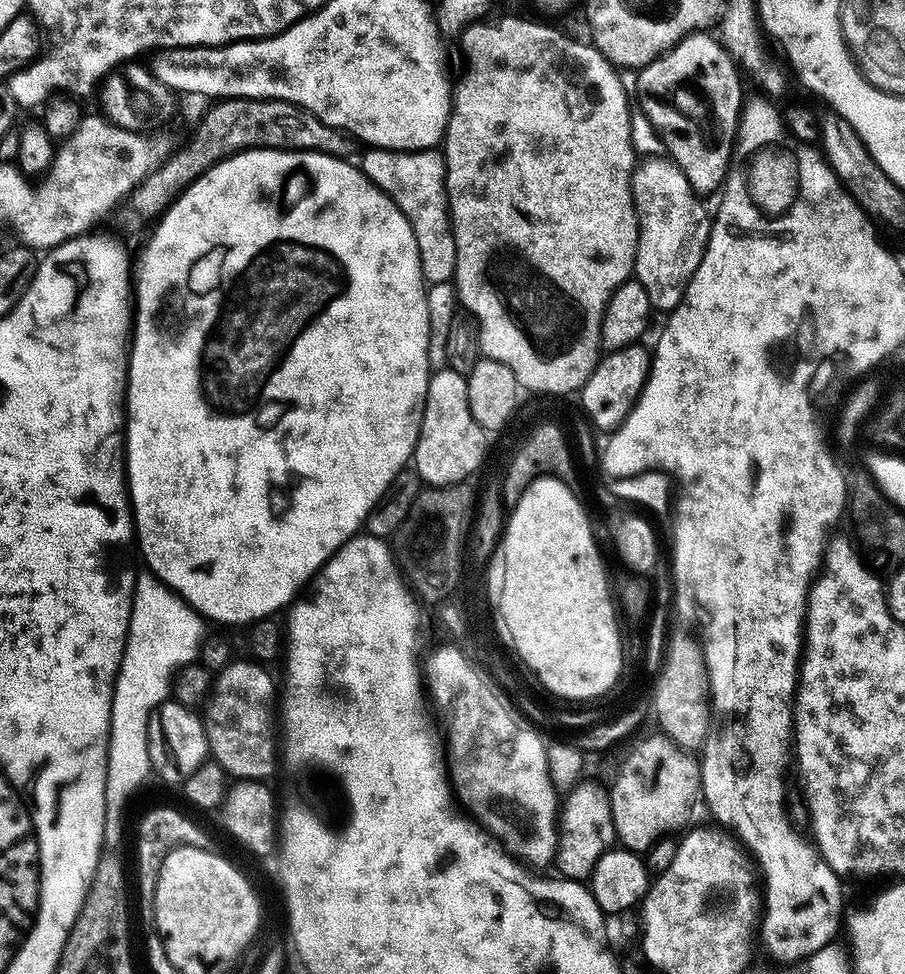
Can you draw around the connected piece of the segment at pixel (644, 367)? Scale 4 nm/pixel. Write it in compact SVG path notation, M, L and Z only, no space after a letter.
M637 342L601 355L595 370L580 389L578 399L584 407L582 412L593 429L601 428L604 434L615 432L643 394L644 383L648 380L648 369L652 366L652 357L649 349L644 349L642 345L643 343Z

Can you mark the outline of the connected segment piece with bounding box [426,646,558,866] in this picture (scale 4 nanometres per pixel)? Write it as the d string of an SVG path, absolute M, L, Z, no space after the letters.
M455 646L440 648L426 660L426 682L431 695L433 692L440 700L452 700L448 736L446 732L446 758L450 763L450 782L459 801L461 798L465 804L463 807L472 818L492 833L512 856L528 866L551 865L556 855L558 793L550 782L546 766L546 740L535 732L537 729L533 721L512 703L504 689L493 683L479 667L476 669L471 663L475 664Z

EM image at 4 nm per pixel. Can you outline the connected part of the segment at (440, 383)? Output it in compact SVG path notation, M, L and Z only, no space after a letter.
M450 367L433 371L428 377L426 406L414 453L416 475L425 485L449 486L456 483L456 476L464 476L480 464L480 452L484 452L484 436L480 436L480 428L470 414L468 378Z

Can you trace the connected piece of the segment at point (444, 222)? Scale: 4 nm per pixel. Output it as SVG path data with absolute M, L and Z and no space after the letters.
M367 149L358 167L406 214L418 242L418 254L425 281L429 285L449 282L456 275L456 247L452 217L448 215L448 168L440 150Z

